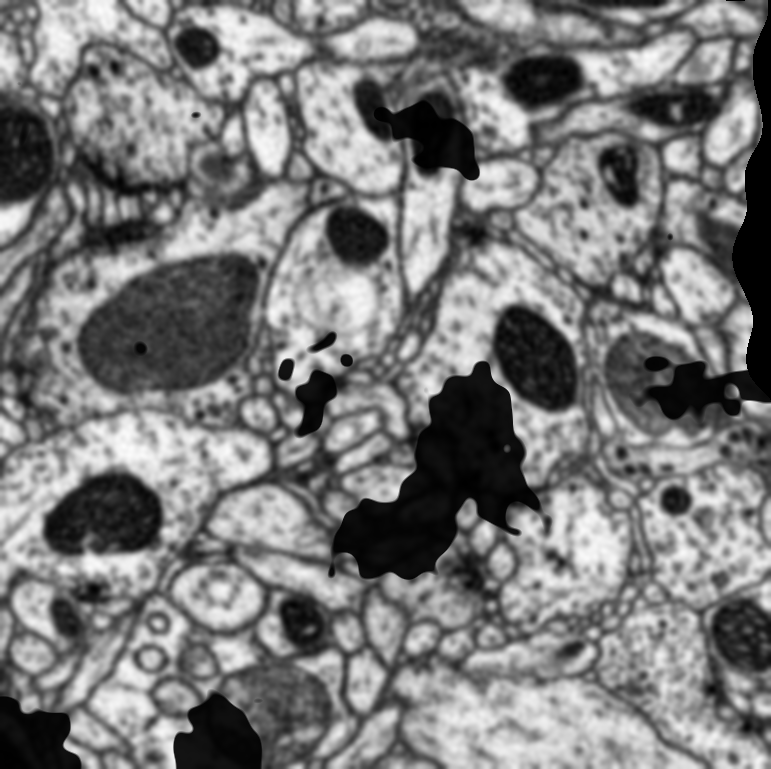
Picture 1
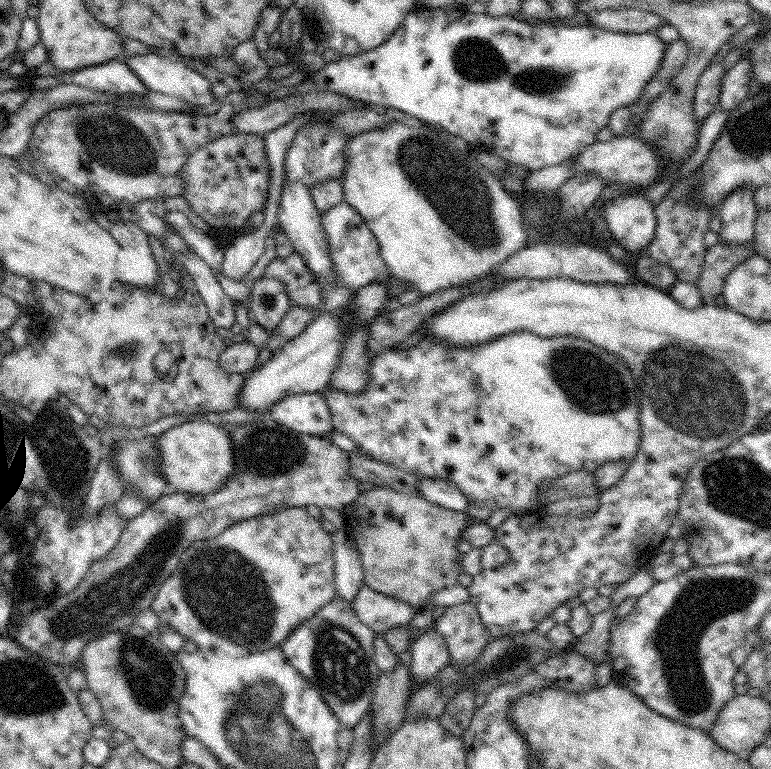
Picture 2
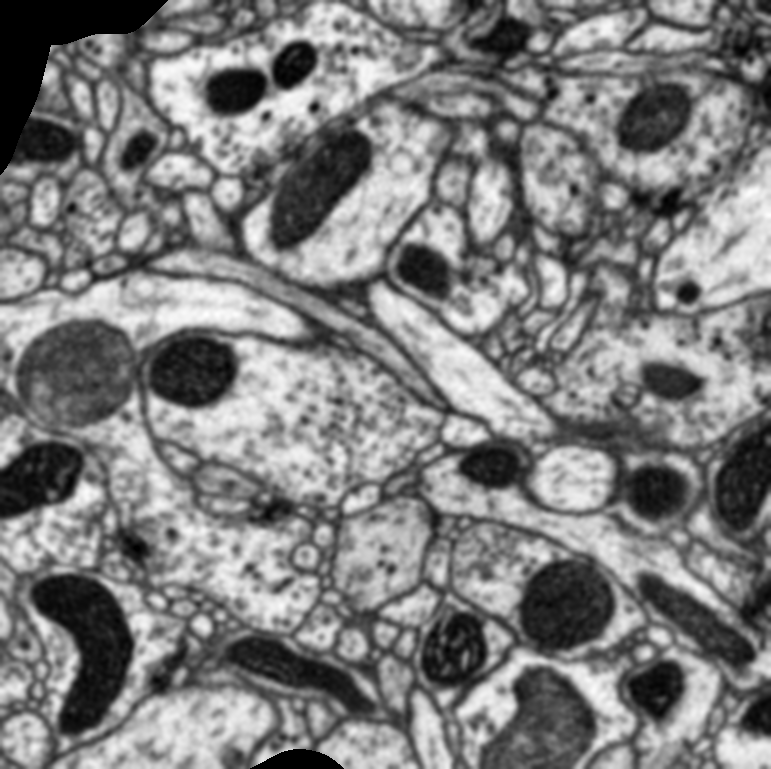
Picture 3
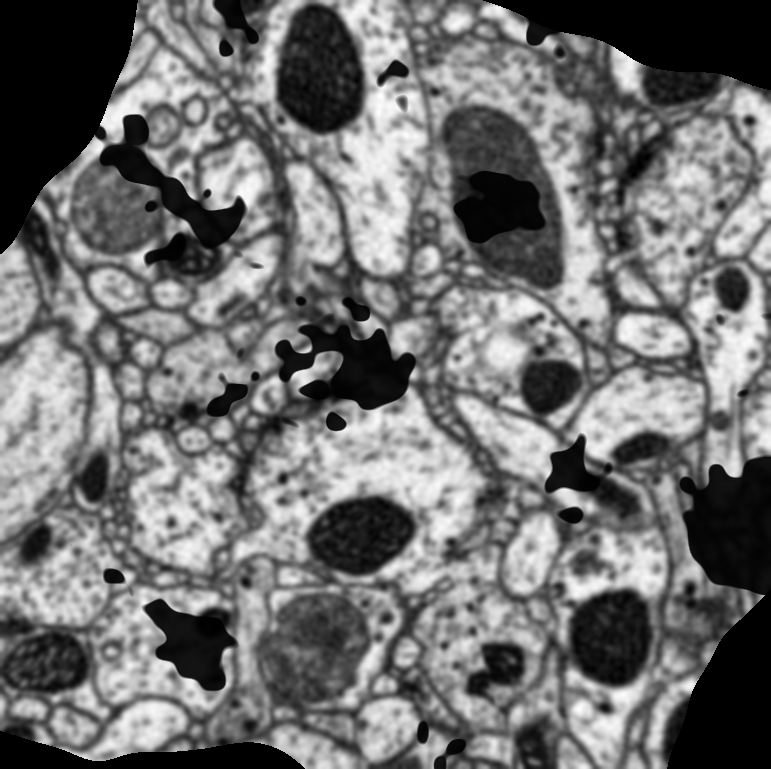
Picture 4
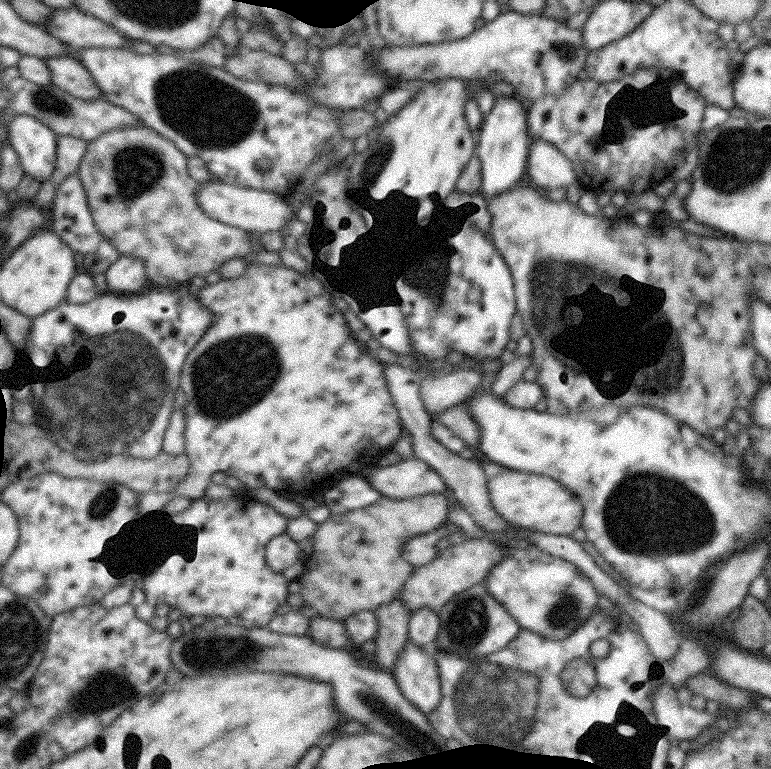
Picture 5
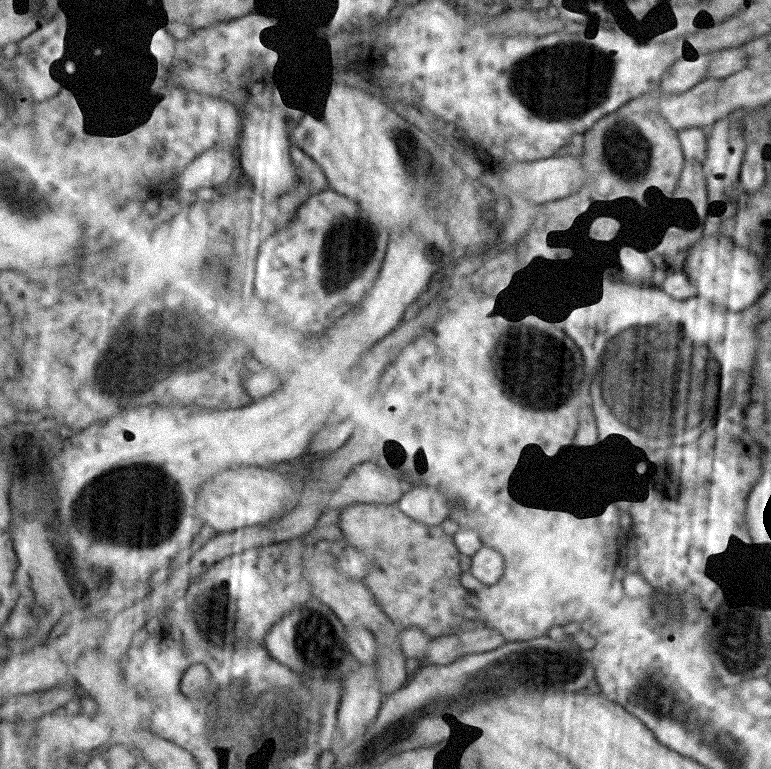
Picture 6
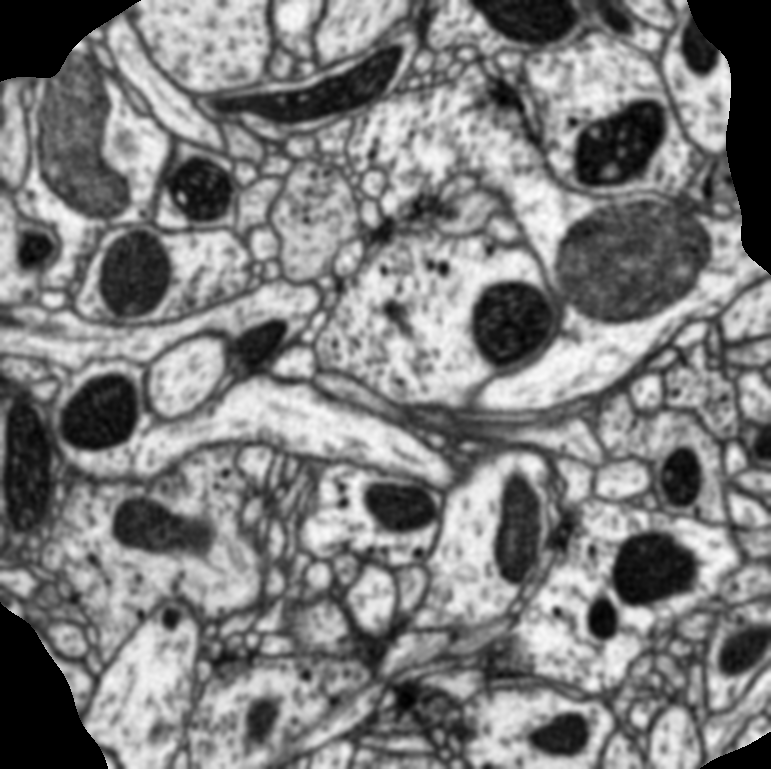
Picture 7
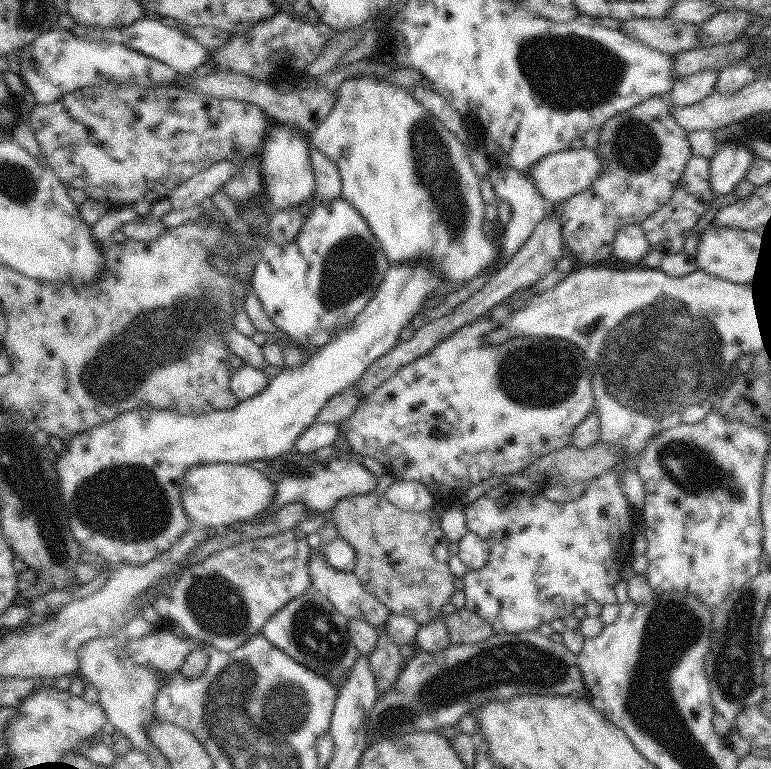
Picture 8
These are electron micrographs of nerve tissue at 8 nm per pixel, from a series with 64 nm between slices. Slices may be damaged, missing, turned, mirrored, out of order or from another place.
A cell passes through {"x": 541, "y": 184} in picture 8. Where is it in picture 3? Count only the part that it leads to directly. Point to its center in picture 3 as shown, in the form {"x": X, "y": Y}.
{"x": 180, "y": 173}

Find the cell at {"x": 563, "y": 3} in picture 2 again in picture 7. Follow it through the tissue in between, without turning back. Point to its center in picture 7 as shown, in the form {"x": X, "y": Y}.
{"x": 694, "y": 698}

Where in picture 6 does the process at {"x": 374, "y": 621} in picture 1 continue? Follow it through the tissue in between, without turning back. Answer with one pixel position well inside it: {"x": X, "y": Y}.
{"x": 391, "y": 663}

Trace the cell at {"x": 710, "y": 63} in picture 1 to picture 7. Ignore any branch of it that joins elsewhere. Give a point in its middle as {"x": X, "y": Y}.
{"x": 745, "y": 510}

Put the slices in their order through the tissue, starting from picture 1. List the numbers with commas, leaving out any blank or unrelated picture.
1, 4, 5, 6, 8, 7, 3, 2

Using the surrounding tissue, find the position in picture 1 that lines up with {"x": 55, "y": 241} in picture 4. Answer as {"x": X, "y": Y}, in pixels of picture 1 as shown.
{"x": 332, "y": 763}

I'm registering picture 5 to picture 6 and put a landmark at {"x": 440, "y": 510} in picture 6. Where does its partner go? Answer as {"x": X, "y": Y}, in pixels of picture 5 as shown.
{"x": 330, "y": 498}

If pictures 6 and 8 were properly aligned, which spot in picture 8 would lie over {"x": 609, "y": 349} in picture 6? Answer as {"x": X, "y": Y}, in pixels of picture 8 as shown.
{"x": 608, "y": 340}

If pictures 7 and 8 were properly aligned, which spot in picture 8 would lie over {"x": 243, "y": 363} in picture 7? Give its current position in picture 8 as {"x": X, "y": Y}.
{"x": 264, "y": 466}

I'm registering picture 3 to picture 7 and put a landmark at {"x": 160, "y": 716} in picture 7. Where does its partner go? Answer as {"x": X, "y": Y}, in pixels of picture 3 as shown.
{"x": 752, "y": 199}

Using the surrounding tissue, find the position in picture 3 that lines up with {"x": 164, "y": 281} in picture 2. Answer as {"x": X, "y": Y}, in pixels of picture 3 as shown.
{"x": 632, "y": 314}

